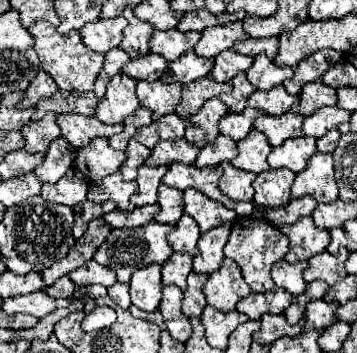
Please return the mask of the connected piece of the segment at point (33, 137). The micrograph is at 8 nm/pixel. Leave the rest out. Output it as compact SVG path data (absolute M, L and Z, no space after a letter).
M47 113L41 121L29 121L27 125L23 125L21 133L25 137L25 149L29 153L45 153L51 141L61 135L55 121L57 121L57 115Z

